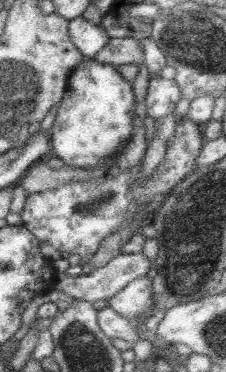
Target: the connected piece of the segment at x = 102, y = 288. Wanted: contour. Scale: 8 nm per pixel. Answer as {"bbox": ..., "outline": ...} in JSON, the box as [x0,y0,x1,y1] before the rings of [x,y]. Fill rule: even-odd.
{"bbox":[53,252,149,303],"outline":[[[121,252],[93,272],[56,274],[53,288],[73,299],[92,303],[108,299],[127,282],[145,275],[148,268],[149,261],[141,253]]]}

